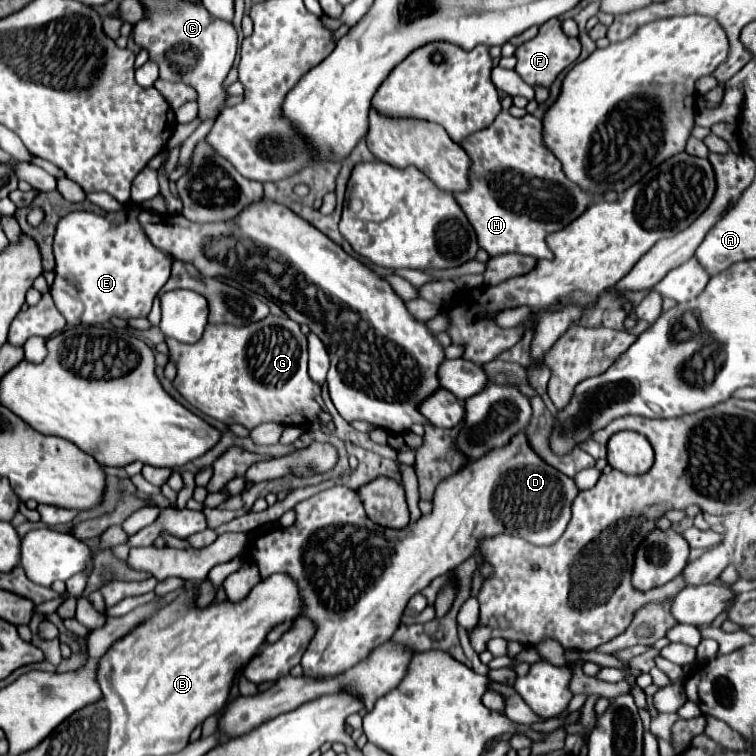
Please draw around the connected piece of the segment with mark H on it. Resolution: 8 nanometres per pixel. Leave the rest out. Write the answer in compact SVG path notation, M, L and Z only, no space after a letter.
M502 111L492 125L460 141L472 165L468 171L470 187L452 193L476 231L478 245L490 257L502 253L520 253L534 259L552 259L546 235L564 229L582 211L592 197L562 173L560 161L542 143L542 121L524 115L520 119Z

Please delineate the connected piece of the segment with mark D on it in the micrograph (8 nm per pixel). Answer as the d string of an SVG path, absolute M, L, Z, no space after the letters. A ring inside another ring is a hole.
M522 429L508 441L508 445L488 451L486 455L464 465L458 473L442 479L432 497L432 511L404 529L380 527L378 539L378 525L366 517L356 491L336 485L306 501L300 501L294 507L296 521L292 527L274 527L270 533L256 537L250 543L250 557L258 565L262 577L272 573L288 573L298 583L300 595L306 603L302 615L310 617L318 627L300 665L304 675L324 679L344 673L346 669L364 661L366 655L378 645L390 641L392 633L400 625L400 617L410 597L428 587L432 579L446 575L450 569L464 563L468 557L476 553L480 555L480 543L484 537L506 533L522 537L534 545L552 545L558 541L570 523L570 507L576 495L578 487L574 479L548 465L530 447L526 429Z

